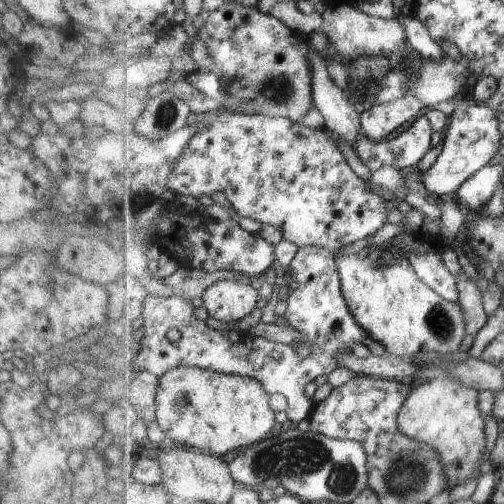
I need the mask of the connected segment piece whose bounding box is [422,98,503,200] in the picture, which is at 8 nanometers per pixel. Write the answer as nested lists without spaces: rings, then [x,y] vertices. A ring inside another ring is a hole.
[[[468,98],[468,102],[452,101],[457,105],[449,118],[446,136],[443,139],[443,152],[437,162],[422,174],[422,184],[427,192],[436,200],[439,196],[453,194],[459,187],[473,176],[478,170],[487,166],[493,156],[499,152],[499,140],[503,138],[499,132],[499,121],[495,118],[495,109],[487,104],[474,102]],[[469,100],[472,101],[469,104]]]

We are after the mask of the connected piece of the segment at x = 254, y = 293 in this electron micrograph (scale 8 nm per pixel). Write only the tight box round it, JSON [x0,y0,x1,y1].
[202,280,259,322]

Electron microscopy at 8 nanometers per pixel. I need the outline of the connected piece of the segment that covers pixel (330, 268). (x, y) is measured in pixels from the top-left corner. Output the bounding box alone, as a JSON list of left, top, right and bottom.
[125,246,367,423]

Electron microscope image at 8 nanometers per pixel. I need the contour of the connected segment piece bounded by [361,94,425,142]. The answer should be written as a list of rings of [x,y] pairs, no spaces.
[[[413,94],[390,103],[374,104],[361,113],[363,136],[374,141],[384,141],[389,134],[399,130],[405,122],[413,122],[425,111],[425,106]]]

